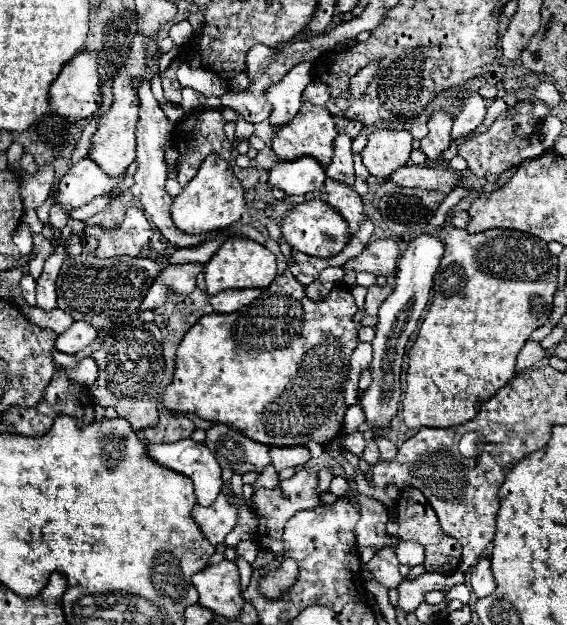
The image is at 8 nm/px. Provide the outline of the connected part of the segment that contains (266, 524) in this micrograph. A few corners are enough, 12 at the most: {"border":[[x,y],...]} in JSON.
{"border":[[302,466],[280,490],[260,488],[246,506],[260,520],[260,548],[282,554],[284,524],[320,506],[318,476]]}

